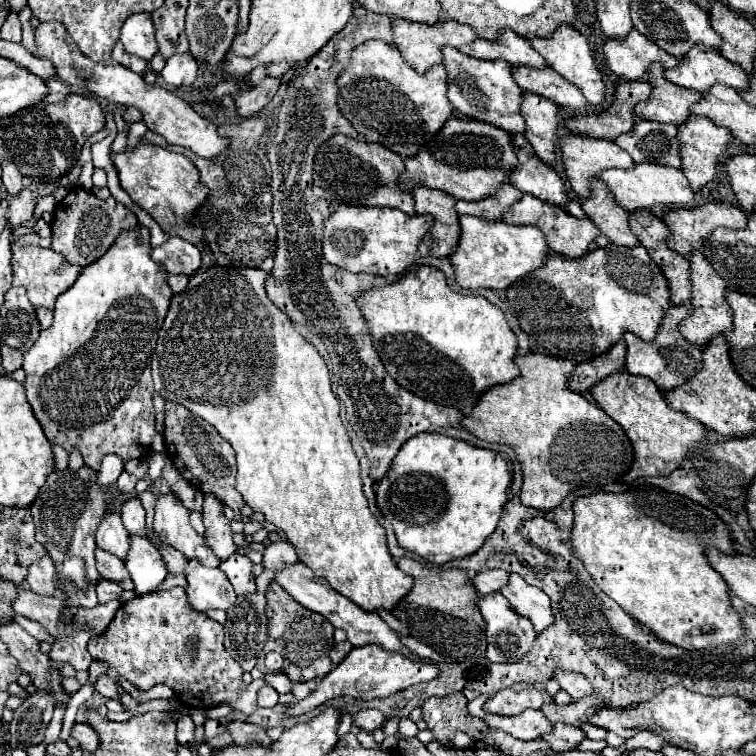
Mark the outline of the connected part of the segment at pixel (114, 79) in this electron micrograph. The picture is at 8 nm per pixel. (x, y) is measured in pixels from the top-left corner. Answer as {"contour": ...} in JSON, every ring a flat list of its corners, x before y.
{"contour":[[58,21,38,25,38,29,36,29,36,49,32,51,32,55,36,55,38,59,52,61,52,65,56,69,56,77,60,81,68,83,74,89,80,89,84,93,102,97,110,103,118,103,118,105,124,105,124,107,138,107,144,115,144,123,148,123,148,129,164,135,166,141,172,143,172,145,188,147,196,155,206,157,206,159,212,159,214,155,224,151,224,147,228,147,228,139,220,137,216,133,216,125,212,121,204,119,202,115,198,115,176,93,172,93,164,87,158,87,158,85,148,85,138,73,128,71,120,63,112,63,112,61,94,63,88,57,84,57,78,51,76,43,70,39,66,27,60,25]]}

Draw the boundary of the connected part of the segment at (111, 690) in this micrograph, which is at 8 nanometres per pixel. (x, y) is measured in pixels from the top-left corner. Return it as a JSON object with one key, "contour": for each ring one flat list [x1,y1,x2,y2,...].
{"contour":[[100,675,98,679,96,679,96,683,94,683,94,689,100,693,100,695,104,695,106,699,118,699,120,695,118,695,118,689,116,689,116,683,108,677,108,675]]}

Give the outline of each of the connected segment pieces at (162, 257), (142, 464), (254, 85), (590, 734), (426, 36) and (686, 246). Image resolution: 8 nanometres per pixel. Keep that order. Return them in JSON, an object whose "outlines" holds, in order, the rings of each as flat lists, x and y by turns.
{"outlines":[[[170,237,164,245,152,251,152,259,160,263,168,273,184,273,190,275,192,271,200,269,200,251,190,241,182,237]],[[133,459,125,463,124,470,141,480,148,472,148,462,143,459]],[[256,67,252,73,246,75,244,79,250,89,241,89,242,82,219,81,212,89,207,100,213,101,217,99,217,95,230,93,236,101,238,107,238,115,240,117,250,117,254,113,258,113,266,103,270,103,270,99,276,95,278,87,280,87,280,79,278,77,270,77,266,67]],[[578,723,578,727,586,733,588,739,604,739,606,737,606,729,602,729,602,727,598,729,592,723]],[[398,19,394,21,394,43,398,45,400,53,404,55,404,59,408,61,408,65,412,65,418,73,426,73,430,67,440,65,442,59,442,47,450,45,460,49,462,45,470,45,472,41,476,41,478,35,476,31,472,31,472,27,462,25,462,23,454,23,452,19,448,21,440,21,436,25,426,25,426,23,414,23,414,21,404,21]],[[706,203,702,207,668,211,664,215,664,223,672,231,668,247,690,257,708,237,712,237,714,229,744,229,748,215,730,203]]]}

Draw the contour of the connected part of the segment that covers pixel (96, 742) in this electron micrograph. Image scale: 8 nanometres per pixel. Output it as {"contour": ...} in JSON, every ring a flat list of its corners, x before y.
{"contour":[[76,723,72,729,72,737,78,739,80,747,88,753,94,753,100,747,100,735,96,729,88,727,88,723]]}

